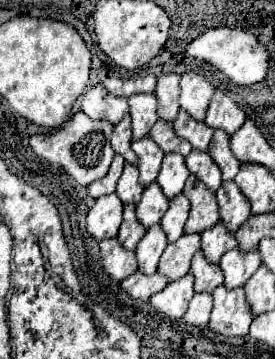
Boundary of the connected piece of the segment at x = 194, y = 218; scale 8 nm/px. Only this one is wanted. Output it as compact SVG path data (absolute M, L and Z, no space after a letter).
M194 175L186 179L184 195L192 205L184 233L202 233L220 221L214 191L208 191L208 187L204 187L204 183L200 183Z

